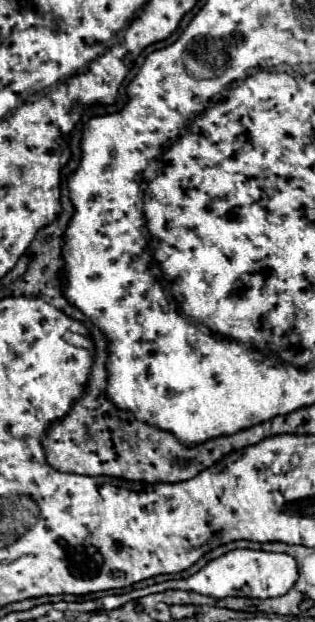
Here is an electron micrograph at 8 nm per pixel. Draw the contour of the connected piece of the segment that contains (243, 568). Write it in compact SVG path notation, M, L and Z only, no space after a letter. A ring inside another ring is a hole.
M234 549L218 559L208 561L198 573L186 579L170 579L164 583L150 585L150 593L160 593L168 589L184 589L194 591L200 595L224 599L224 597L247 597L268 599L280 597L288 593L298 579L296 561L286 553L266 553L266 551L252 551L252 549Z

